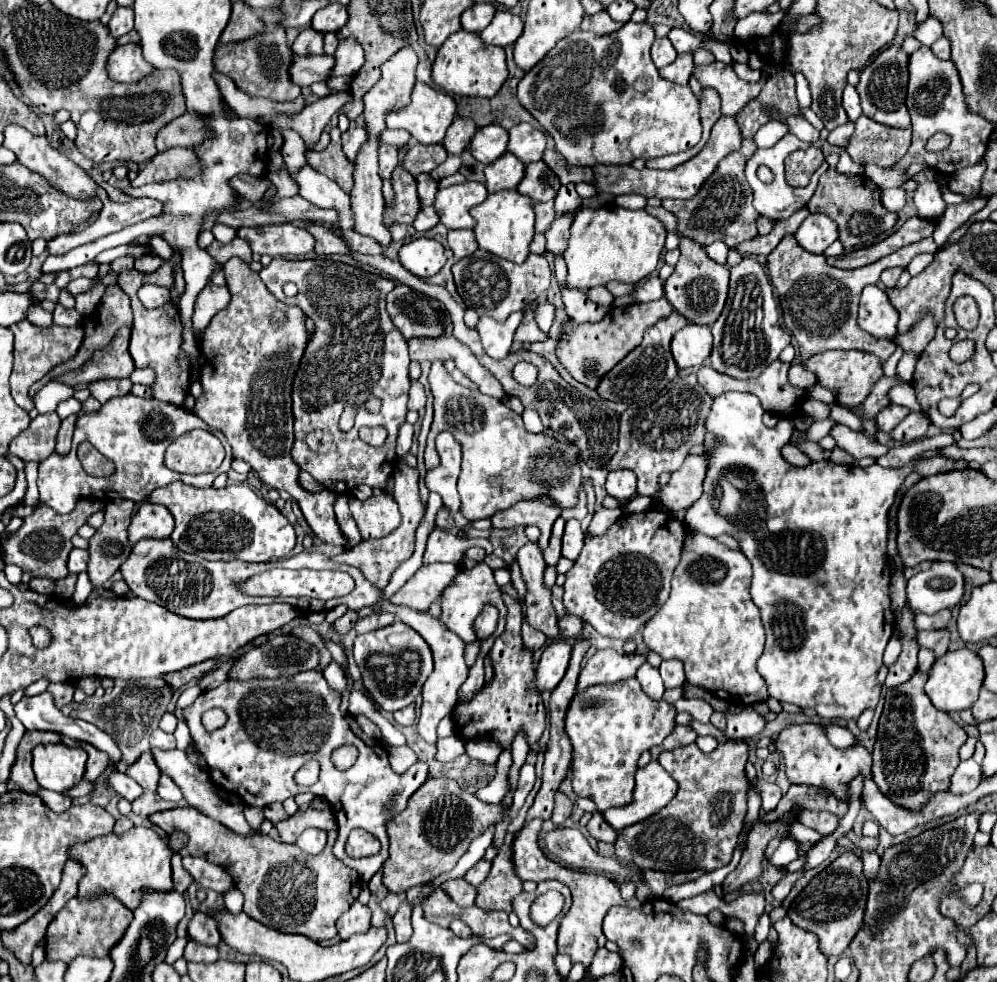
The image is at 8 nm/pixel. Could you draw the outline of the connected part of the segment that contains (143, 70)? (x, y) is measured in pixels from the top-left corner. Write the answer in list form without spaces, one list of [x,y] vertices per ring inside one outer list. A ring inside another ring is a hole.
[[[133,43],[115,47],[107,59],[109,77],[117,83],[137,83],[147,77],[153,69],[155,67],[143,59],[141,47]]]

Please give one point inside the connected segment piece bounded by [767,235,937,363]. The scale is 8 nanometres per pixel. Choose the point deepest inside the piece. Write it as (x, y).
(819, 302)

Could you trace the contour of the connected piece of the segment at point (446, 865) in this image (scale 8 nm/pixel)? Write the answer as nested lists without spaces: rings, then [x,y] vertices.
[[[429,777],[429,781],[411,795],[407,807],[387,821],[389,859],[383,863],[383,885],[391,893],[403,893],[451,871],[469,843],[489,825],[501,823],[505,815],[507,809],[503,805],[479,801],[473,793],[463,791],[457,781]]]

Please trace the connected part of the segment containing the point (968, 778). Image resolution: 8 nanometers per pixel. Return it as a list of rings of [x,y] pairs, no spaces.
[[[973,759],[961,761],[955,775],[951,777],[951,787],[949,789],[953,793],[967,793],[967,791],[971,793],[979,785],[979,781],[981,781],[979,765]]]

